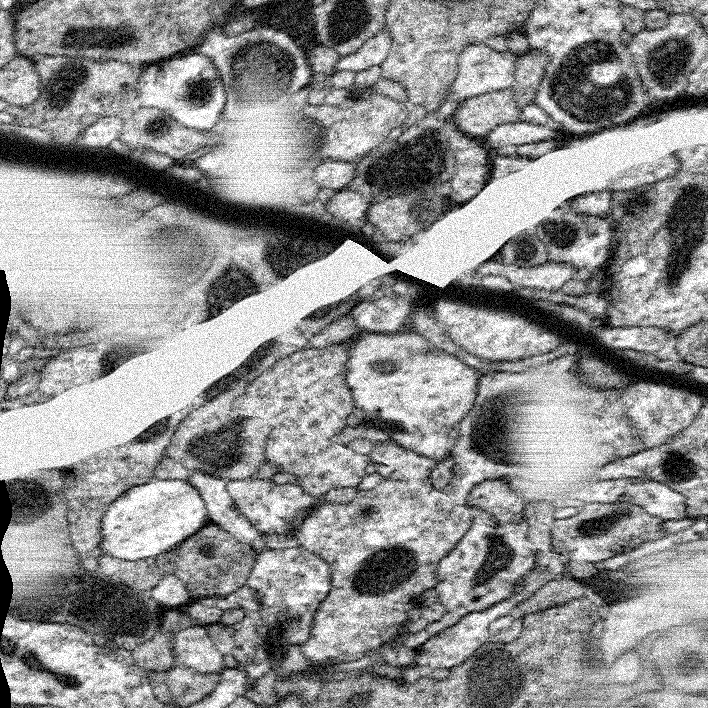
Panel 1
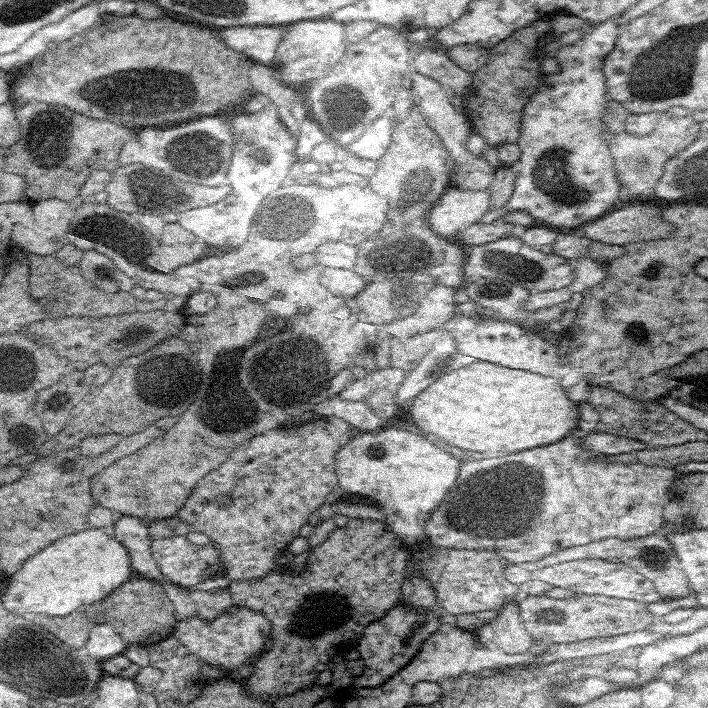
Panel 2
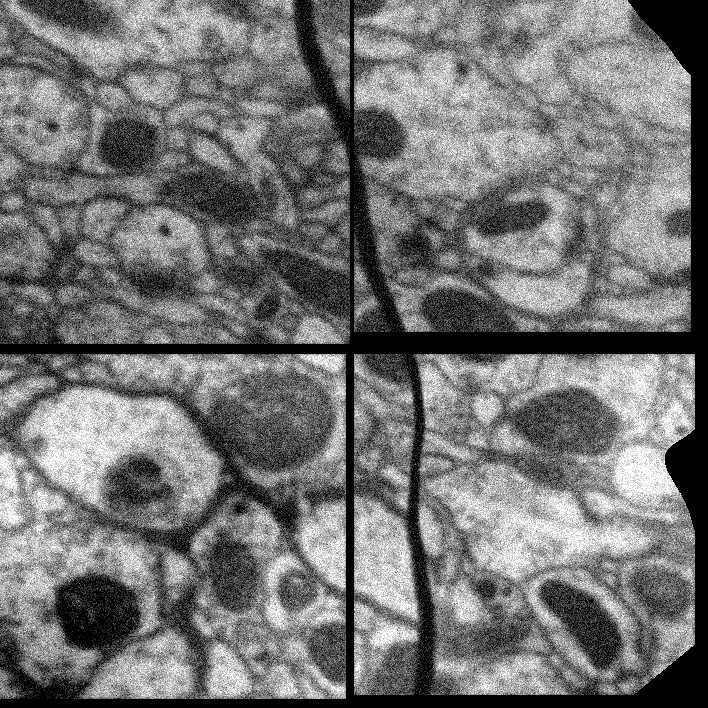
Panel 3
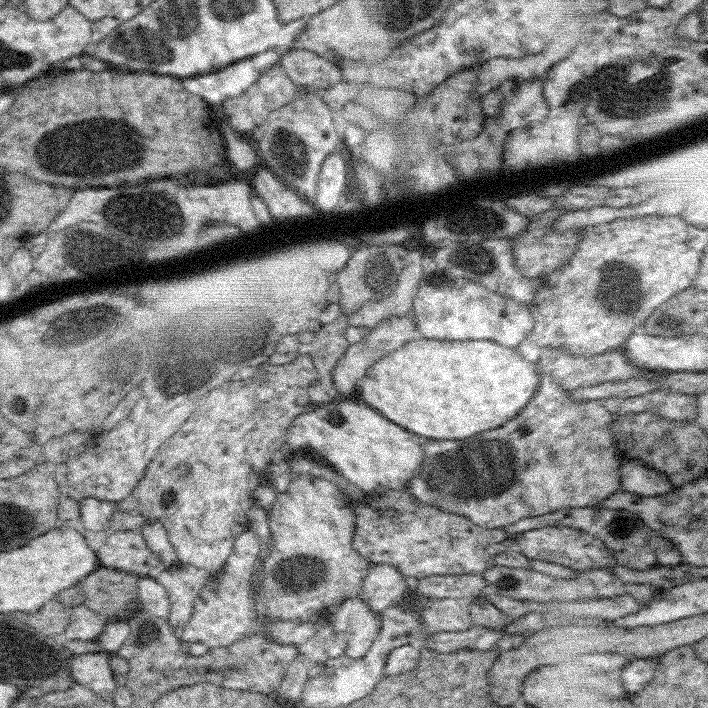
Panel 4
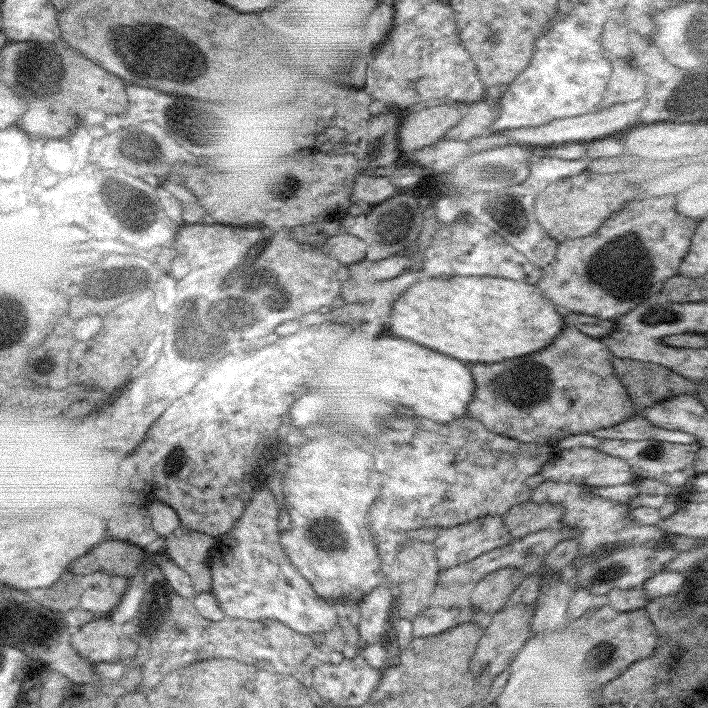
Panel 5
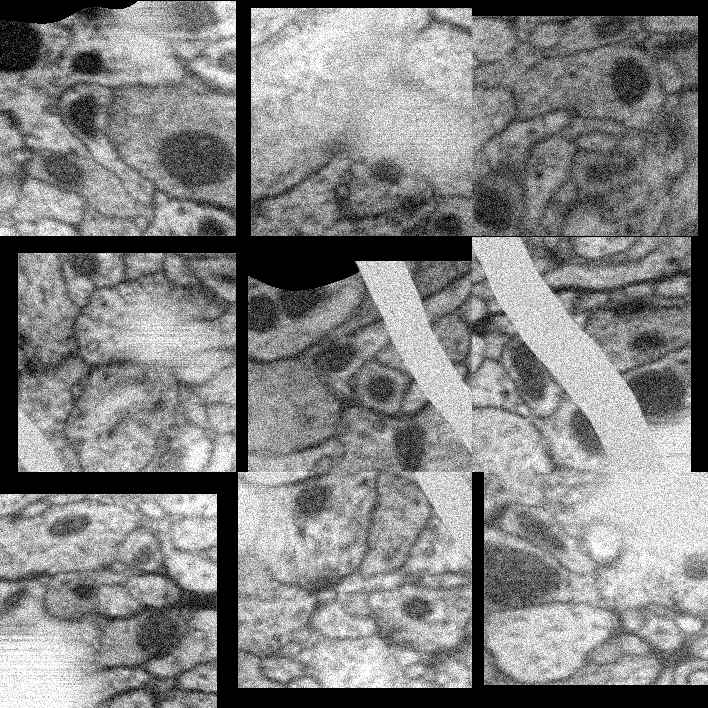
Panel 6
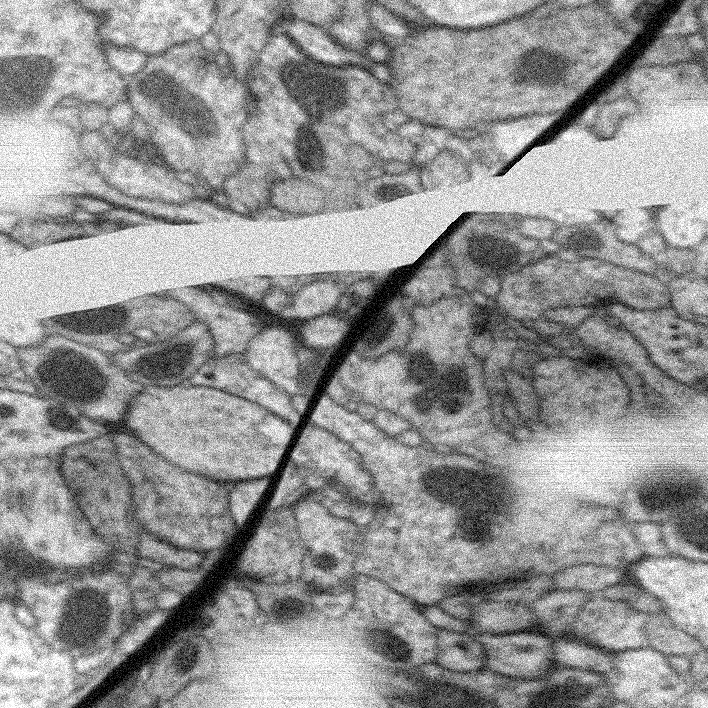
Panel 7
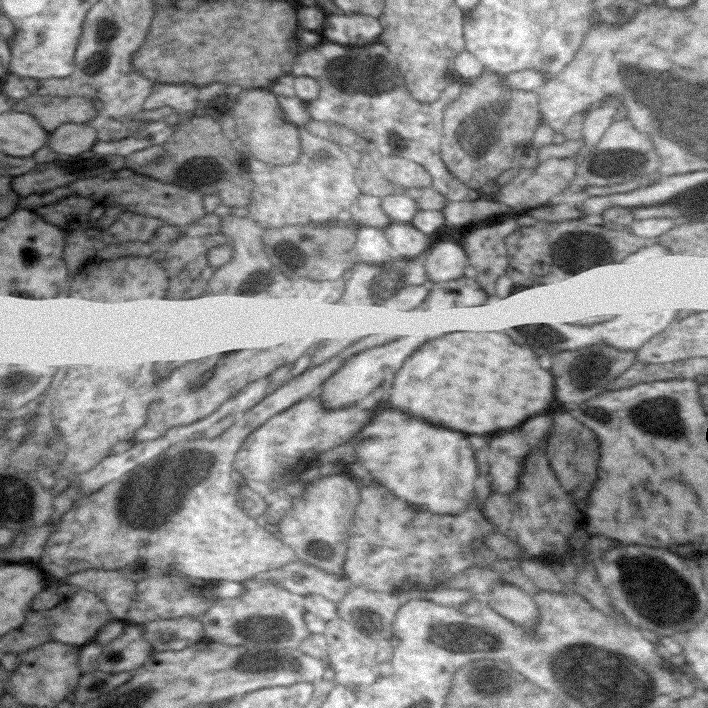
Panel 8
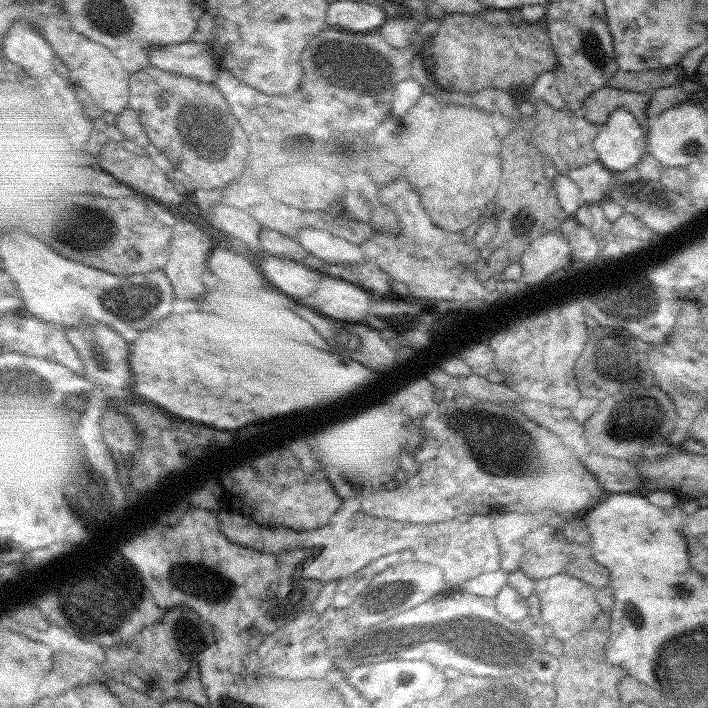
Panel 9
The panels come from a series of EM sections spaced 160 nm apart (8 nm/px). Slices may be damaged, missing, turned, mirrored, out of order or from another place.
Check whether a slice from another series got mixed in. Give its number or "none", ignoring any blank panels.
3

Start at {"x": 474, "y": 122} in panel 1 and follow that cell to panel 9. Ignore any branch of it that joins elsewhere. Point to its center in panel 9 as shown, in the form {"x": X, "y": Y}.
{"x": 304, "y": 186}

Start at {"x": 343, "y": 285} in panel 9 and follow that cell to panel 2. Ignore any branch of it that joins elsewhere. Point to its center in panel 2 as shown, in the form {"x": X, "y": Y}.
{"x": 344, "y": 282}

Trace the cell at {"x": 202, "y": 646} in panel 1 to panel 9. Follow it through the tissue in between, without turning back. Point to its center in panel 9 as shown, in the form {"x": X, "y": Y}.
{"x": 569, "y": 608}

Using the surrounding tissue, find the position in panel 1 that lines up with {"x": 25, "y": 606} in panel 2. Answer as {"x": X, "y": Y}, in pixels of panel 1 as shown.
{"x": 100, "y": 558}

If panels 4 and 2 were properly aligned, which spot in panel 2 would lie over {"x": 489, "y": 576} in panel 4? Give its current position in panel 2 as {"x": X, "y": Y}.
{"x": 522, "y": 608}

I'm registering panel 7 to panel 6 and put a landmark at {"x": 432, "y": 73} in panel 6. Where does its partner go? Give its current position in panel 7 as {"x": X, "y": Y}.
{"x": 285, "y": 494}

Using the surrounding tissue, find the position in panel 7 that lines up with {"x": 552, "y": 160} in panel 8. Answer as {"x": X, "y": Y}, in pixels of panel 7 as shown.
{"x": 116, "y": 157}

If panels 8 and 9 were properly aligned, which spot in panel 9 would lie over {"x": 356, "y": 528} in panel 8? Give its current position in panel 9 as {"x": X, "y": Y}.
{"x": 320, "y": 453}

